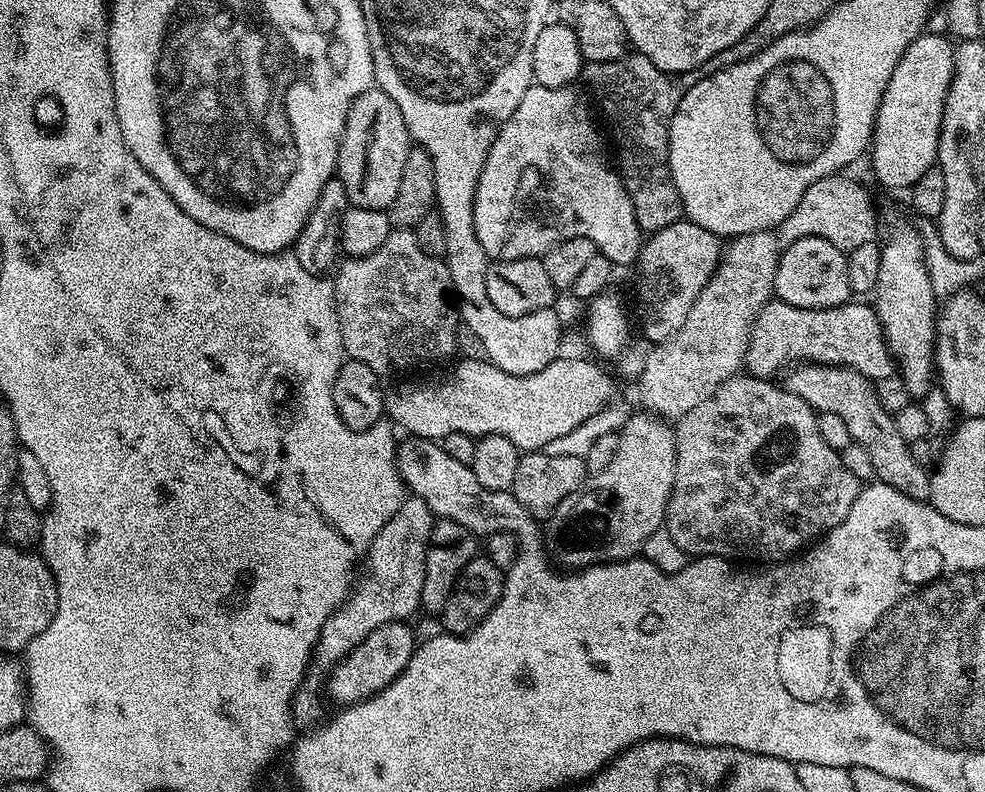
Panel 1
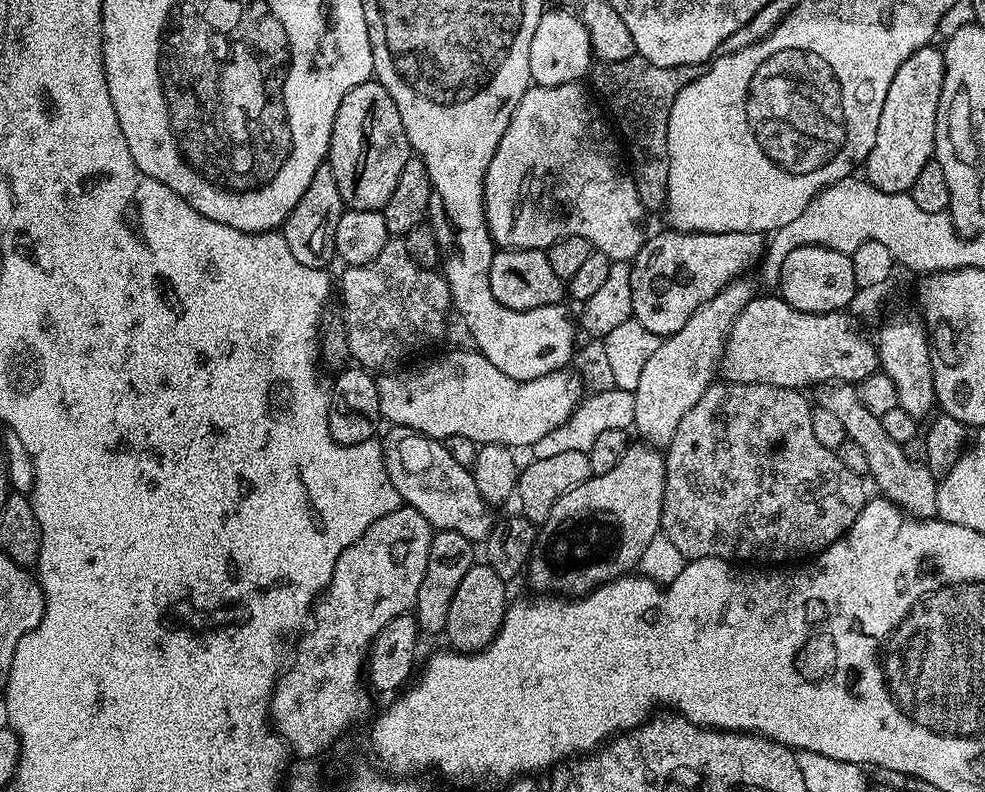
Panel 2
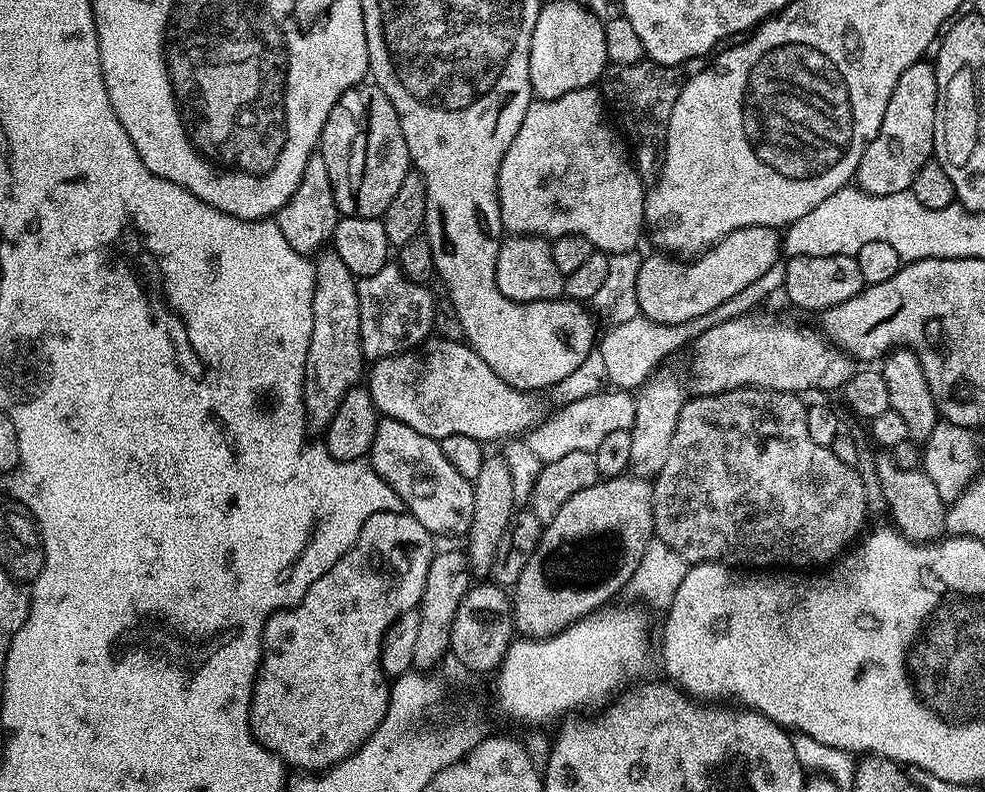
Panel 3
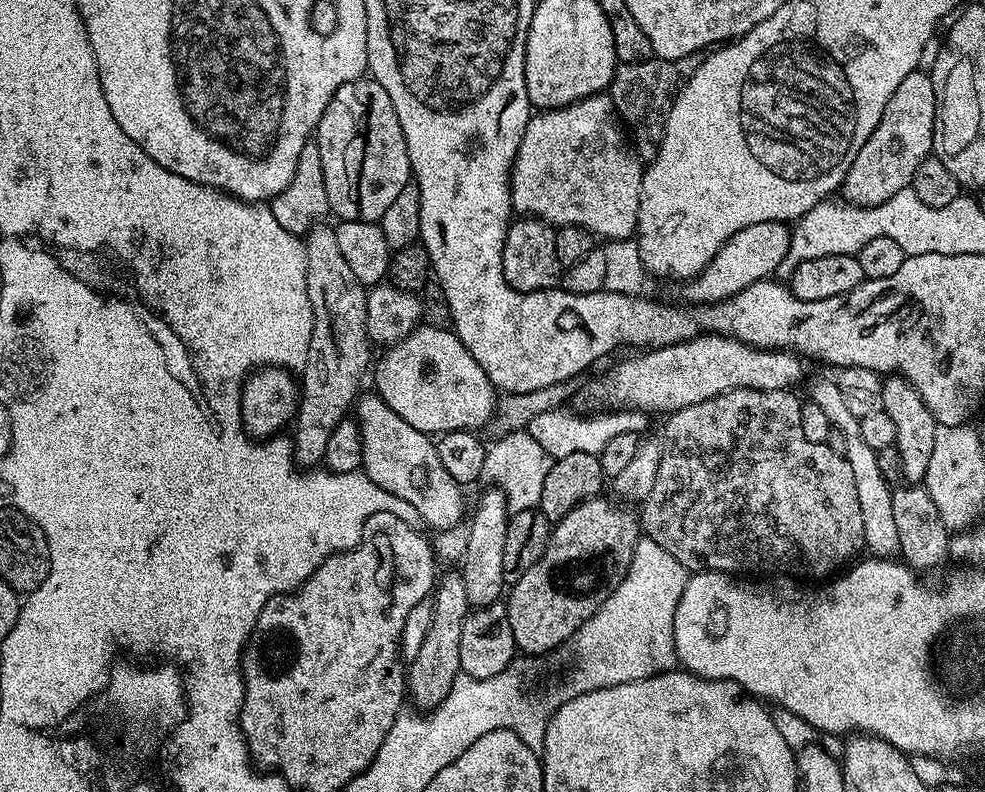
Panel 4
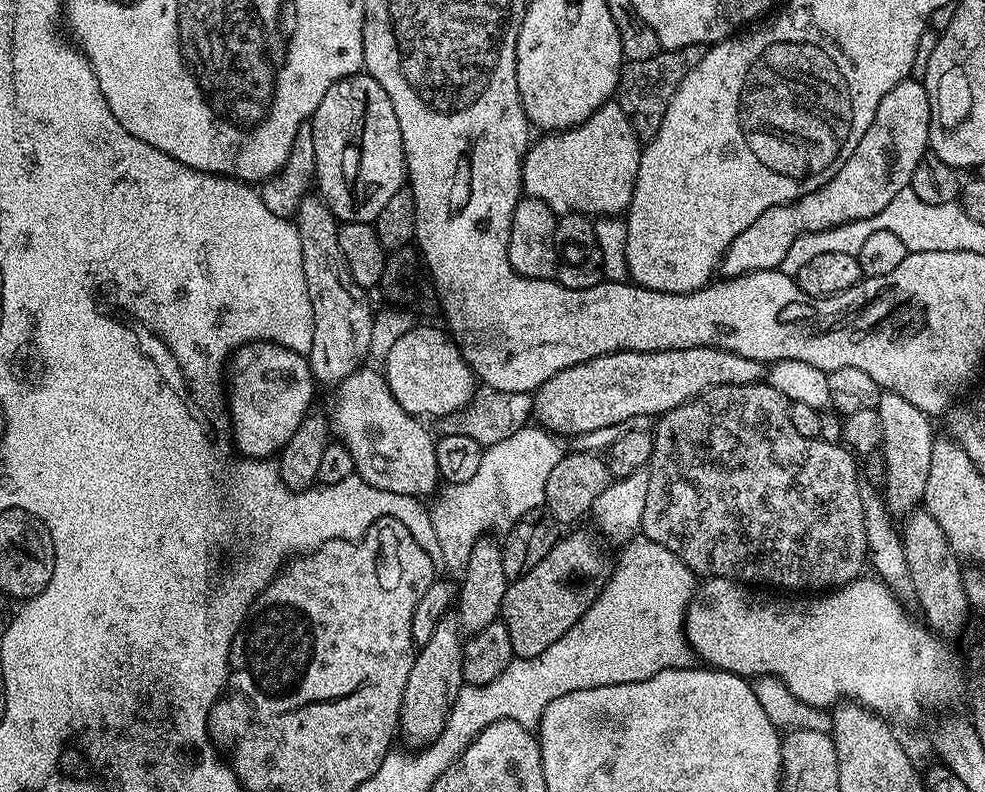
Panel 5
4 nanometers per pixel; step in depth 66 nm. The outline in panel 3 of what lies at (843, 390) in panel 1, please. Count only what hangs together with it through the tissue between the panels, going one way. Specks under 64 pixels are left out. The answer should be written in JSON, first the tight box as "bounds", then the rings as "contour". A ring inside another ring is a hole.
{"bounds":[875,454,946,544],"contour":[[[880,454],[875,457],[876,477],[880,483],[880,489],[884,495],[884,508],[886,512],[892,515],[891,523],[896,531],[901,532],[908,540],[914,541],[915,544],[931,544],[945,535],[944,513],[946,511],[946,501],[942,498],[942,494],[938,494],[938,486],[934,486],[934,482],[930,482],[928,475],[919,467],[903,468],[896,460],[891,460],[891,455]]]}

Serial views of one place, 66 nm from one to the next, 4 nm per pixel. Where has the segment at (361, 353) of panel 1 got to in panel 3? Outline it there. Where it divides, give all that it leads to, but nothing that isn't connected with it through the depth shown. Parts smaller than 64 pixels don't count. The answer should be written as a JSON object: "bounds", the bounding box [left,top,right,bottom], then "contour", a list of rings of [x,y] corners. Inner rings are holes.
{"bounds":[359,262,438,361],"contour":[[[390,262],[378,270],[378,274],[365,276],[359,281],[360,337],[362,350],[369,361],[381,356],[391,356],[401,349],[419,348],[433,335],[433,324],[438,300],[428,288],[404,277],[405,269],[399,263]]]}

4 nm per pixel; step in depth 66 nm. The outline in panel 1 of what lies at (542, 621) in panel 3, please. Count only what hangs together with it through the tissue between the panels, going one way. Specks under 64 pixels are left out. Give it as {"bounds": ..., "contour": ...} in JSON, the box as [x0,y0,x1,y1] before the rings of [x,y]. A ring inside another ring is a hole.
{"bounds":[543,410,676,570],"contour":[[[640,410],[629,417],[619,434],[614,462],[606,470],[591,473],[582,487],[562,498],[547,517],[543,533],[546,552],[561,569],[579,570],[639,557],[646,538],[663,525],[676,469],[673,425],[647,410]]]}

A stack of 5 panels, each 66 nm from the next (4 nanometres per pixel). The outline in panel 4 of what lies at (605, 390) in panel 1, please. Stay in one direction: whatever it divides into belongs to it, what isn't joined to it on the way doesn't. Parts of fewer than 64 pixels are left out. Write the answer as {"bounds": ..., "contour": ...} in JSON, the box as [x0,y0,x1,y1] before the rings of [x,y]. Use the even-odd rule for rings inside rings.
{"bounds":[374,324,498,434],"contour":[[[424,324],[423,326],[417,326],[406,338],[402,338],[398,343],[381,352],[384,353],[381,356],[379,353],[378,359],[374,364],[374,376],[376,372],[375,395],[380,396],[382,402],[386,402],[386,406],[390,406],[390,410],[394,410],[394,414],[398,414],[398,418],[402,418],[405,422],[410,422],[410,426],[414,426],[414,430],[422,430],[429,434],[466,432],[469,430],[480,430],[484,423],[487,425],[493,419],[498,399],[497,389],[493,388],[492,383],[486,378],[486,370],[482,370],[482,366],[478,366],[478,362],[474,362],[474,354],[470,354],[470,350],[466,350],[466,346],[462,346],[462,342],[458,339],[455,332],[449,329],[436,329],[432,325]]]}

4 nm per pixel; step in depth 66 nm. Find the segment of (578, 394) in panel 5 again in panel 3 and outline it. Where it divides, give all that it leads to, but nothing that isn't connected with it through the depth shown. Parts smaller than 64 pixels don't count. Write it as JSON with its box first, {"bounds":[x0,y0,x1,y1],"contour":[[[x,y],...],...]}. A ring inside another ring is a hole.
{"bounds":[691,314,854,396],"contour":[[[749,314],[722,322],[706,330],[691,345],[692,350],[692,388],[697,396],[713,396],[739,388],[765,388],[779,392],[832,392],[843,389],[852,377],[854,361],[848,353],[837,348],[827,336],[815,327],[799,328],[796,324],[787,324],[784,320],[775,320],[772,316]]]}

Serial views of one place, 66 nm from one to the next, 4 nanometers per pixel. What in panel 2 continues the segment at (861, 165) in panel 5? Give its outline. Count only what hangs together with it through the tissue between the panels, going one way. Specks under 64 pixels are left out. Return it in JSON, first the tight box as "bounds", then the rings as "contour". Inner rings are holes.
{"bounds":[630,46,944,338],"contour":[[[936,46],[914,50],[914,54],[898,66],[898,74],[894,74],[894,82],[890,82],[890,90],[886,90],[886,102],[882,102],[878,138],[874,138],[874,146],[866,161],[866,179],[878,190],[886,194],[911,193],[914,178],[918,178],[918,174],[922,174],[922,166],[933,159],[943,77],[944,54]],[[667,230],[657,236],[649,235],[638,254],[630,261],[630,302],[632,315],[650,333],[667,338],[682,326],[710,298],[714,298],[728,284],[741,279],[747,268],[755,269],[766,251],[766,240],[758,232],[677,232]]]}

